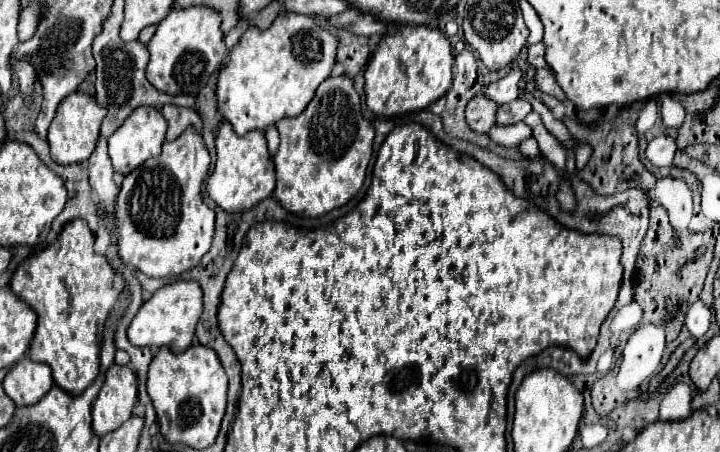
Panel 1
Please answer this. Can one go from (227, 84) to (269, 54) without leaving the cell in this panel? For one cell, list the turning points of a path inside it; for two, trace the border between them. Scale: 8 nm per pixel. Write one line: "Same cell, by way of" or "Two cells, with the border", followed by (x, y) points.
Same cell, by way of (249, 70)

